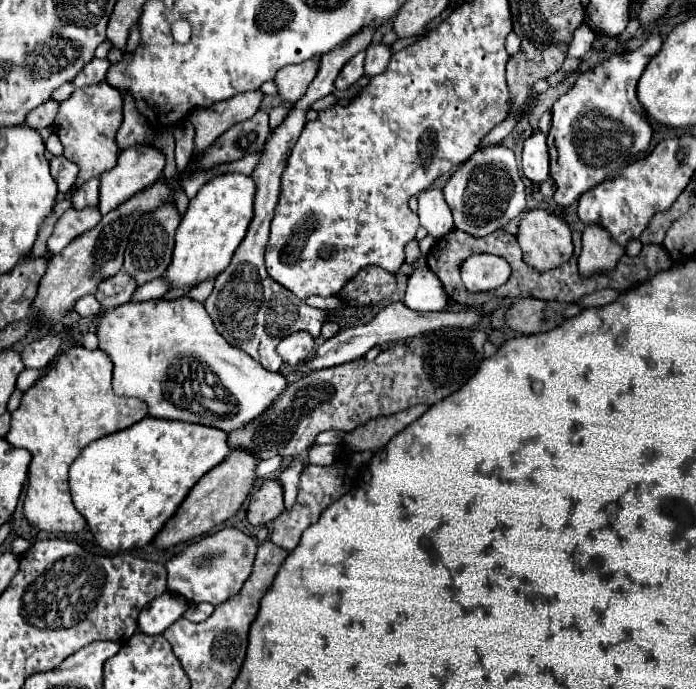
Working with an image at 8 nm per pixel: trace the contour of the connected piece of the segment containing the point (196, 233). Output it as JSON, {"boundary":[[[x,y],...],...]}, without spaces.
{"boundary":[[[243,173],[215,175],[199,189],[195,199],[189,201],[187,213],[179,223],[173,261],[165,273],[165,279],[173,285],[173,289],[217,277],[231,263],[231,257],[241,245],[253,219],[253,199],[255,181],[251,175]]]}

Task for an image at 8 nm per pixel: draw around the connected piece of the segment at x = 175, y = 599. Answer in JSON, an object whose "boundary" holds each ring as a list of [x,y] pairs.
{"boundary":[[[165,591],[163,595],[155,597],[149,605],[143,607],[139,613],[139,631],[145,635],[159,635],[163,633],[171,623],[175,623],[179,617],[183,617],[183,611],[187,609],[187,601],[181,599],[181,595]]]}

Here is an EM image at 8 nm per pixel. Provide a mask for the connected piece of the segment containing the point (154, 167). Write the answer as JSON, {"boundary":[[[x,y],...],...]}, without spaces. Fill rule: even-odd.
{"boundary":[[[129,147],[119,153],[117,165],[101,175],[101,187],[99,187],[99,211],[105,215],[107,211],[113,211],[121,203],[125,203],[135,193],[143,191],[151,183],[155,183],[161,177],[165,165],[165,157],[155,147]]]}

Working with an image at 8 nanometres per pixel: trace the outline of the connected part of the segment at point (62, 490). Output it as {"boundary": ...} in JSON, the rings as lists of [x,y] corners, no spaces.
{"boundary":[[[73,345],[71,349],[63,351],[49,367],[47,371],[35,381],[33,387],[29,387],[23,397],[21,405],[11,413],[11,429],[5,435],[5,439],[13,447],[23,447],[31,451],[33,461],[29,467],[29,485],[27,485],[27,497],[25,497],[25,517],[29,523],[37,525],[43,531],[61,531],[61,533],[81,533],[87,523],[81,517],[81,513],[75,509],[69,493],[69,465],[73,463],[73,457],[77,457],[77,451],[81,451],[91,441],[105,437],[107,433],[123,431],[137,421],[141,421],[147,415],[147,403],[133,397],[119,397],[111,389],[111,373],[113,363],[109,355],[101,349],[89,351],[81,345]]]}

